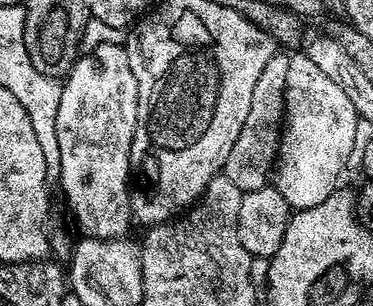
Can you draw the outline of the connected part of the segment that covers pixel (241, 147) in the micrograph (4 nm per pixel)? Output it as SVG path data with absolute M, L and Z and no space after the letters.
M277 51L266 62L262 76L254 87L254 96L250 98L250 111L246 114L246 123L242 123L242 131L234 147L230 147L230 155L226 155L222 175L234 183L240 192L245 194L261 189L269 184L270 174L276 164L276 156L280 147L281 130L284 127L286 95L286 74L289 72L290 56L287 52Z

